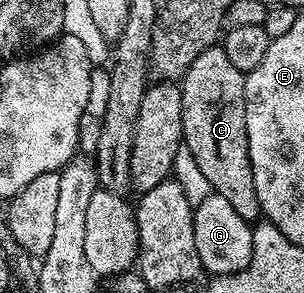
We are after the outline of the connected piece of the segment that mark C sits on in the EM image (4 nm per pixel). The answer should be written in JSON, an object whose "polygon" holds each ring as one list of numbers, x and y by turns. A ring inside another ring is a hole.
{"polygon":[[223,46,208,47,190,65,179,84,182,93,183,146,190,149,205,184,215,194,226,197,238,213,249,221,261,218,258,189,254,189,254,173,250,165,250,149,246,133,244,104,245,72,234,69]]}

